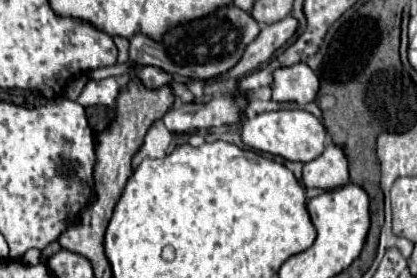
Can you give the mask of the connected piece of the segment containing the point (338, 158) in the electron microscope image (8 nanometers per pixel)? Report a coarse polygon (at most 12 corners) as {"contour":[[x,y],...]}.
{"contour":[[341,147],[303,165],[303,185],[335,191],[349,183]]}

